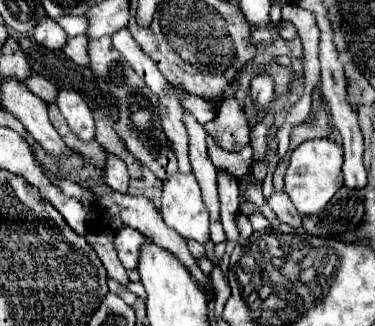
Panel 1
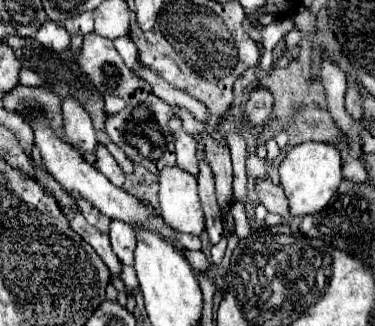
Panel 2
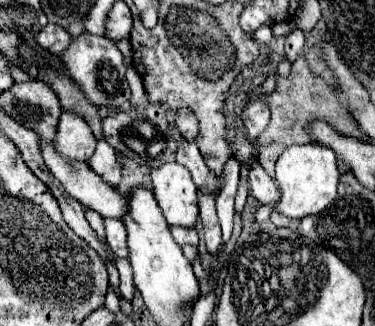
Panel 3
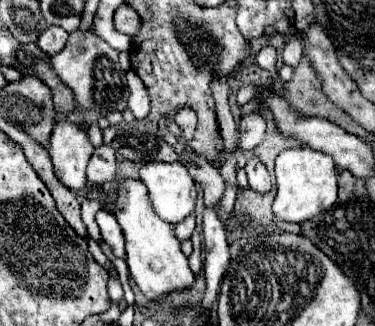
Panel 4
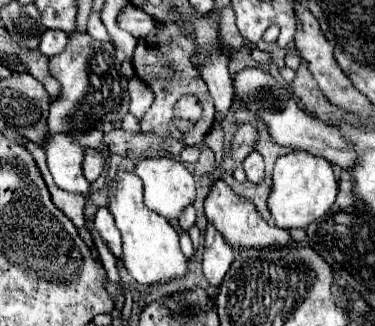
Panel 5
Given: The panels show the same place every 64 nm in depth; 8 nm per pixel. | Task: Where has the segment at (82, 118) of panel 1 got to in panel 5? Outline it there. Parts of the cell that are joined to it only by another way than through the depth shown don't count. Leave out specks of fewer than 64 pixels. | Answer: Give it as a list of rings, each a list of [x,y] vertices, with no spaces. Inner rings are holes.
[[[58,132],[48,140],[46,144],[48,168],[58,188],[74,194],[88,194],[90,182],[82,174],[82,162],[86,150],[88,148],[82,146],[68,132]]]

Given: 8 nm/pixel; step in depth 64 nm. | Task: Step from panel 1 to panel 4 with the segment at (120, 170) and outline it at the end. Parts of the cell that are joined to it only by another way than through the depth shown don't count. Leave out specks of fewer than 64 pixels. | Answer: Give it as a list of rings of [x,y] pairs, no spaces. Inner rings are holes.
[[[106,144],[98,146],[88,162],[88,170],[86,170],[88,180],[96,182],[96,184],[106,184],[116,180],[116,156],[114,150]]]

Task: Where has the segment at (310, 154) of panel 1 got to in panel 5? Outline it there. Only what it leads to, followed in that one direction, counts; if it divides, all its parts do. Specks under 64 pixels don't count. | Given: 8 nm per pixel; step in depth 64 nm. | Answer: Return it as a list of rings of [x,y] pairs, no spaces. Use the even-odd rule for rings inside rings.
[[[294,150],[276,160],[272,176],[272,192],[268,198],[268,208],[274,216],[276,226],[280,228],[306,228],[312,220],[324,216],[336,200],[338,182],[332,170],[332,164],[304,150]]]

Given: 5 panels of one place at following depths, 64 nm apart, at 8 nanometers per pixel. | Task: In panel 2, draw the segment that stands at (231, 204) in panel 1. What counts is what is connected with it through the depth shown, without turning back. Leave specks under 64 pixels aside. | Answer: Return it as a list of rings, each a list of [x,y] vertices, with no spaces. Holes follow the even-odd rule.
[[[204,134],[206,142],[206,158],[212,166],[214,178],[216,178],[216,196],[218,196],[218,206],[220,210],[226,210],[234,202],[234,192],[232,192],[232,162],[230,162],[230,152],[226,146],[218,144],[212,136]]]

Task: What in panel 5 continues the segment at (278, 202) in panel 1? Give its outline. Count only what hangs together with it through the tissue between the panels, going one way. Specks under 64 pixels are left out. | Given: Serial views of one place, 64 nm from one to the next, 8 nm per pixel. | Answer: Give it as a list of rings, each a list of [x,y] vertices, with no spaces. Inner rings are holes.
[[[256,150],[244,160],[242,168],[246,170],[248,182],[254,182],[254,184],[264,182],[264,178],[266,178],[266,174],[264,174],[264,160],[262,160],[262,156]]]

